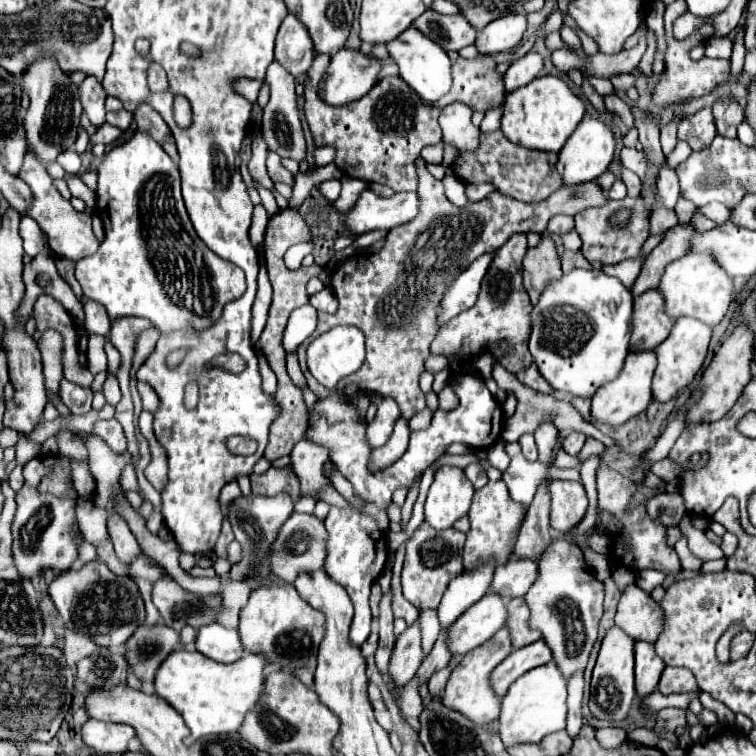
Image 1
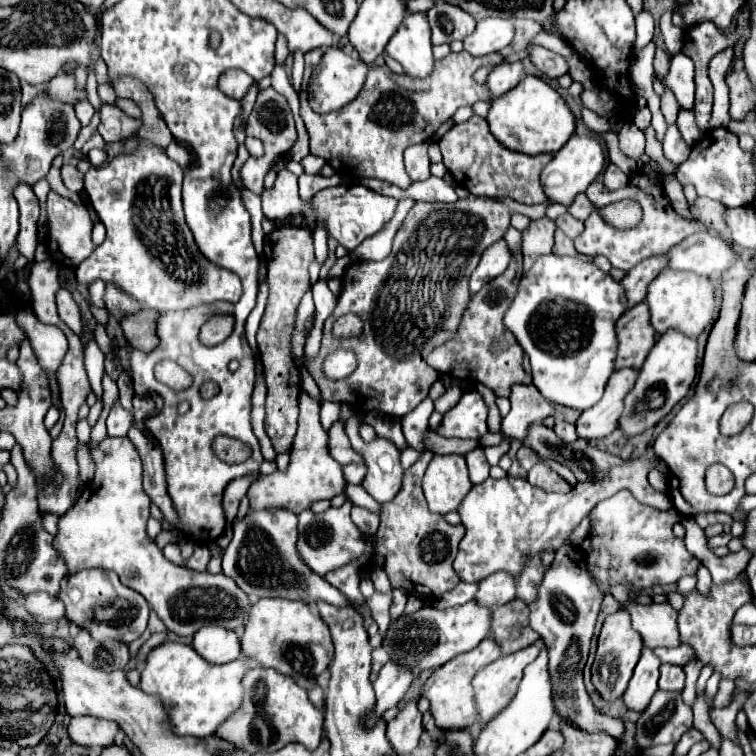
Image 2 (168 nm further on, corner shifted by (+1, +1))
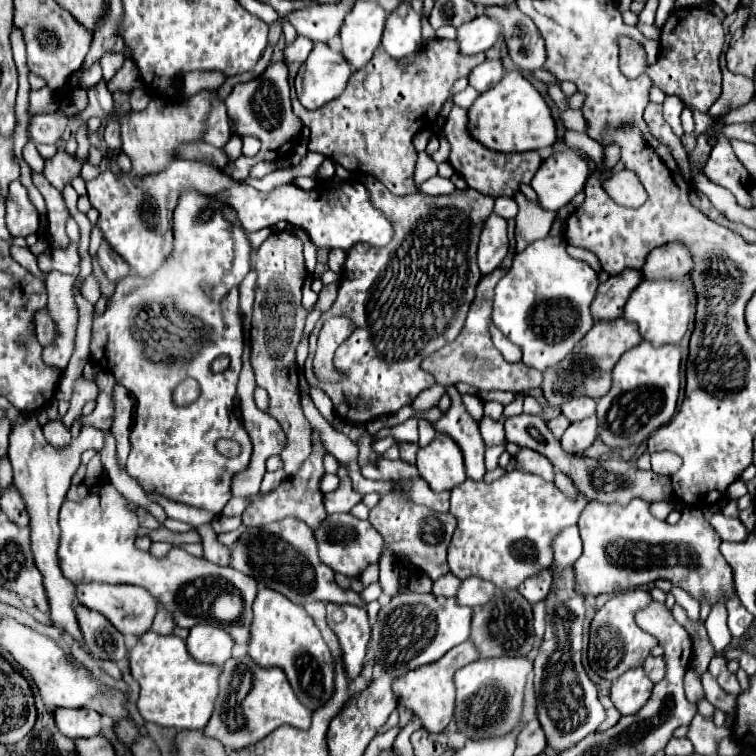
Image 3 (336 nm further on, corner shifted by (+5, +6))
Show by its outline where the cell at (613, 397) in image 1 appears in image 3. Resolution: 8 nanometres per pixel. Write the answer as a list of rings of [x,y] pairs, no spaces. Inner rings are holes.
[[[590,417],[584,419],[584,423],[572,423],[564,431],[560,445],[568,453],[582,455],[594,443],[594,439],[596,439],[596,417]]]

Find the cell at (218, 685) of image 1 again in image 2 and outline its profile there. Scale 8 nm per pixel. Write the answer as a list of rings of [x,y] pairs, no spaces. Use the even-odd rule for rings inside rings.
[[[164,642],[148,654],[140,688],[146,694],[160,696],[170,716],[170,724],[178,736],[204,738],[214,734],[222,722],[240,708],[244,698],[244,674],[246,662],[240,658],[222,666],[212,666],[192,646],[180,642]]]

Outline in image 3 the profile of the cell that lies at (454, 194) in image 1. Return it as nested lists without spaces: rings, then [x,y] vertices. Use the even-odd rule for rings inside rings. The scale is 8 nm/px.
[[[434,175],[434,177],[430,177],[428,181],[424,181],[424,183],[420,185],[420,191],[422,191],[422,193],[432,193],[432,195],[452,193],[454,189],[456,189],[456,187],[454,187],[454,183],[452,183],[450,179],[440,177],[440,175]]]

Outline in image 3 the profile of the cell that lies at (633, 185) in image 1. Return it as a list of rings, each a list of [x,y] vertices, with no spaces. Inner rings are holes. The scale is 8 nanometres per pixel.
[[[564,109],[560,111],[560,121],[566,129],[576,129],[576,131],[584,131],[584,117],[580,115],[580,111],[574,109]]]

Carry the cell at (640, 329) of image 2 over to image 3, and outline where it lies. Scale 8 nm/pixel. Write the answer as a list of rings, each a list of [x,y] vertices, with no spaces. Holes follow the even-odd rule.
[[[618,317],[614,321],[596,321],[594,327],[586,333],[586,337],[574,347],[574,351],[566,359],[562,359],[560,363],[556,363],[544,371],[542,393],[544,393],[546,403],[550,407],[558,409],[562,403],[572,399],[572,395],[574,397],[586,395],[592,399],[602,397],[610,389],[612,369],[618,363],[618,359],[622,357],[622,353],[636,347],[638,343],[640,343],[640,333],[624,317]]]

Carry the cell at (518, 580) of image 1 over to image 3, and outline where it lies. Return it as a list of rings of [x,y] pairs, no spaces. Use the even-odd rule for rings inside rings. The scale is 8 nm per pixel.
[[[468,577],[460,583],[460,589],[456,593],[456,603],[466,607],[484,605],[488,603],[488,599],[492,599],[494,593],[496,593],[496,587],[492,587],[492,583],[488,583],[486,579]]]

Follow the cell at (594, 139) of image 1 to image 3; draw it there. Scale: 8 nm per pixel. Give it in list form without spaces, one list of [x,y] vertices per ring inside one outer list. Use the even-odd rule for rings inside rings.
[[[568,149],[544,159],[530,185],[536,191],[542,209],[558,211],[584,189],[588,173],[586,159]]]

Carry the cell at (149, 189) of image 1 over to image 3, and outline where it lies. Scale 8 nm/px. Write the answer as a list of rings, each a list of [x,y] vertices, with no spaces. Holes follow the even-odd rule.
[[[176,159],[164,171],[148,175],[144,179],[130,179],[122,175],[120,181],[114,173],[104,171],[94,181],[86,183],[92,207],[100,211],[98,225],[104,239],[128,261],[132,273],[148,277],[156,271],[172,247],[172,213],[178,197],[184,189],[196,189],[204,195],[220,199],[236,209],[238,219],[246,229],[272,227],[278,221],[288,221],[308,233],[310,241],[322,249],[350,249],[354,243],[368,243],[372,247],[384,247],[392,241],[394,229],[380,211],[376,211],[368,199],[368,191],[360,181],[342,181],[336,189],[312,189],[304,191],[292,183],[280,185],[270,193],[256,191],[244,181],[234,181],[220,169],[202,161]]]

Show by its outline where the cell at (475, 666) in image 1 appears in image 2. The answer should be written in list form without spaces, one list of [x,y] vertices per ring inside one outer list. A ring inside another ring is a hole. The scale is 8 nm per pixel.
[[[492,636],[484,638],[472,652],[456,656],[456,660],[440,666],[434,670],[434,674],[424,682],[424,696],[430,700],[430,712],[436,720],[438,728],[468,728],[478,720],[478,710],[476,710],[476,698],[474,698],[474,688],[472,688],[472,678],[474,674],[500,658],[500,646]]]

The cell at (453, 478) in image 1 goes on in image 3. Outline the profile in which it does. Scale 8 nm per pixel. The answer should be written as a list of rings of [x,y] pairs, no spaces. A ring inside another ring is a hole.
[[[438,433],[426,447],[418,449],[416,467],[434,491],[452,489],[466,479],[462,451],[454,439],[444,433]]]

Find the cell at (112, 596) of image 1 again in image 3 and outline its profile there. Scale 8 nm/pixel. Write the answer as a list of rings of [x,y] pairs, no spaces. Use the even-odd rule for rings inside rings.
[[[78,583],[76,585],[76,601],[88,605],[88,609],[100,611],[110,619],[110,623],[122,635],[142,635],[150,629],[152,619],[158,609],[158,601],[150,595],[148,589],[136,585],[106,585],[106,583]]]

